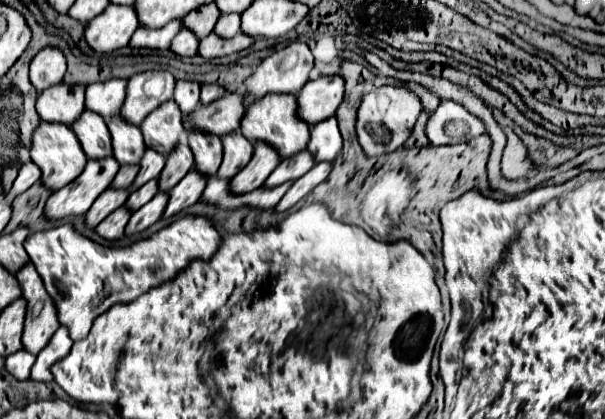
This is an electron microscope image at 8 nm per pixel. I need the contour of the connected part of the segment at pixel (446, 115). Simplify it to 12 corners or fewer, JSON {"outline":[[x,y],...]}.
{"outline":[[442,101],[426,127],[432,145],[466,143],[486,125]]}

